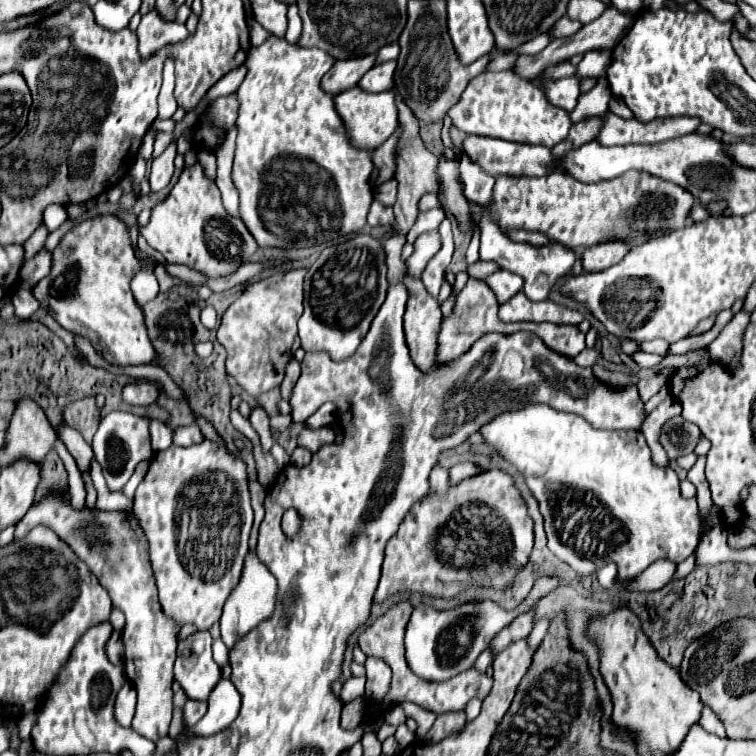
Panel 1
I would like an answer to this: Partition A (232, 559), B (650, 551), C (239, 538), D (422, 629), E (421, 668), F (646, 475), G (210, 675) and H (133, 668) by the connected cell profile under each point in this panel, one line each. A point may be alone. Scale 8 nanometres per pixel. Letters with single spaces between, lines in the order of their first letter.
A C
B F
D E
G
H

